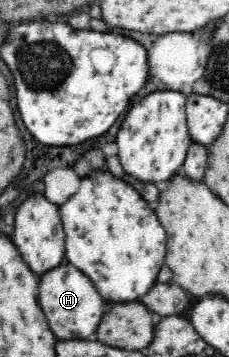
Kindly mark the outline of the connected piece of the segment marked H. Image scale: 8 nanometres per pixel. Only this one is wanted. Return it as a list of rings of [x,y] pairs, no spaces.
[[[65,262],[65,266],[53,268],[39,286],[39,307],[44,312],[51,332],[58,341],[91,340],[105,314],[105,302],[78,268]]]

